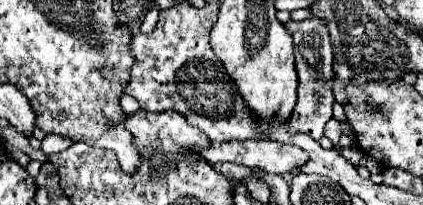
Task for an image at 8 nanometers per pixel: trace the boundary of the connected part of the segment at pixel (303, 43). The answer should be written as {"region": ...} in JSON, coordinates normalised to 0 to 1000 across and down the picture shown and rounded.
{"region":[[[723,93],[723,102],[681,102],[671,112],[695,171],[695,278],[704,337],[704,502],[686,571],[686,639],[728,649],[738,678],[757,688],[766,659],[766,610],[785,571],[785,288],[790,229],[780,210],[780,171],[771,151],[771,112],[761,93]]]}

